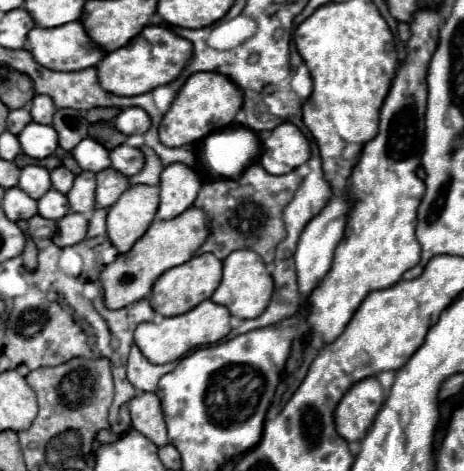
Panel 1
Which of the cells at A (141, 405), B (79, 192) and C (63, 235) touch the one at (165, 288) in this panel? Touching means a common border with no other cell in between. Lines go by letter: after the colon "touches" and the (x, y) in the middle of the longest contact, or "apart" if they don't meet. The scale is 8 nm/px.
A: apart
B: apart
C: apart

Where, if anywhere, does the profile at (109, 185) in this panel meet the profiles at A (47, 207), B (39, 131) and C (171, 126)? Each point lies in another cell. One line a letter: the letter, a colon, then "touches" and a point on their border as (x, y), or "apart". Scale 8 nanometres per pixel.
A: apart
B: apart
C: apart

